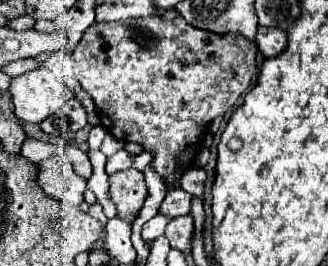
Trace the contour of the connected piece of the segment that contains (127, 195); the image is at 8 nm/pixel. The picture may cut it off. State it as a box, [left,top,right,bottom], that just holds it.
[110,168,148,222]

